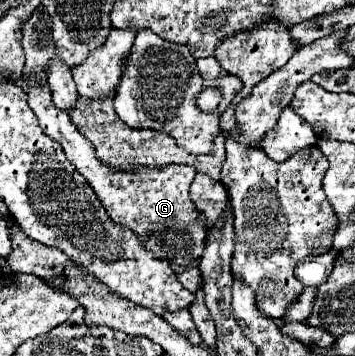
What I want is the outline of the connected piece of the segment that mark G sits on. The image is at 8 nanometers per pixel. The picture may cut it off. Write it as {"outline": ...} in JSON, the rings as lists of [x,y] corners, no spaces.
{"outline":[[[31,85],[27,95],[29,107],[37,115],[45,135],[61,145],[67,159],[89,181],[115,223],[133,229],[139,235],[141,243],[145,243],[145,247],[159,259],[171,261],[173,269],[189,267],[201,259],[205,249],[205,227],[203,217],[195,213],[195,207],[189,199],[189,185],[197,173],[193,167],[167,165],[163,169],[139,169],[135,173],[115,171],[113,167],[99,163],[91,143],[83,135],[79,135],[77,127],[69,119],[69,113],[53,107],[51,91],[47,91],[47,85]]]}

